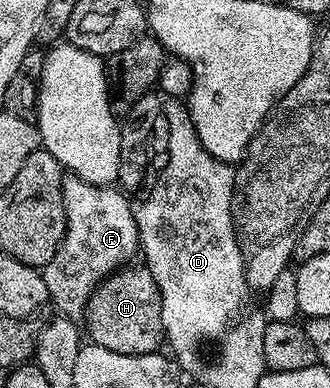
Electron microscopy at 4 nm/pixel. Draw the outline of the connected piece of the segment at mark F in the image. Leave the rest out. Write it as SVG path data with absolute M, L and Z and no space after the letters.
M75 176L64 179L63 200L66 208L66 232L54 256L42 268L44 283L48 289L48 302L56 305L61 315L73 320L85 317L90 296L108 275L127 266L133 261L135 254L141 253L138 224L133 203L128 203L123 193L115 185L95 186Z

